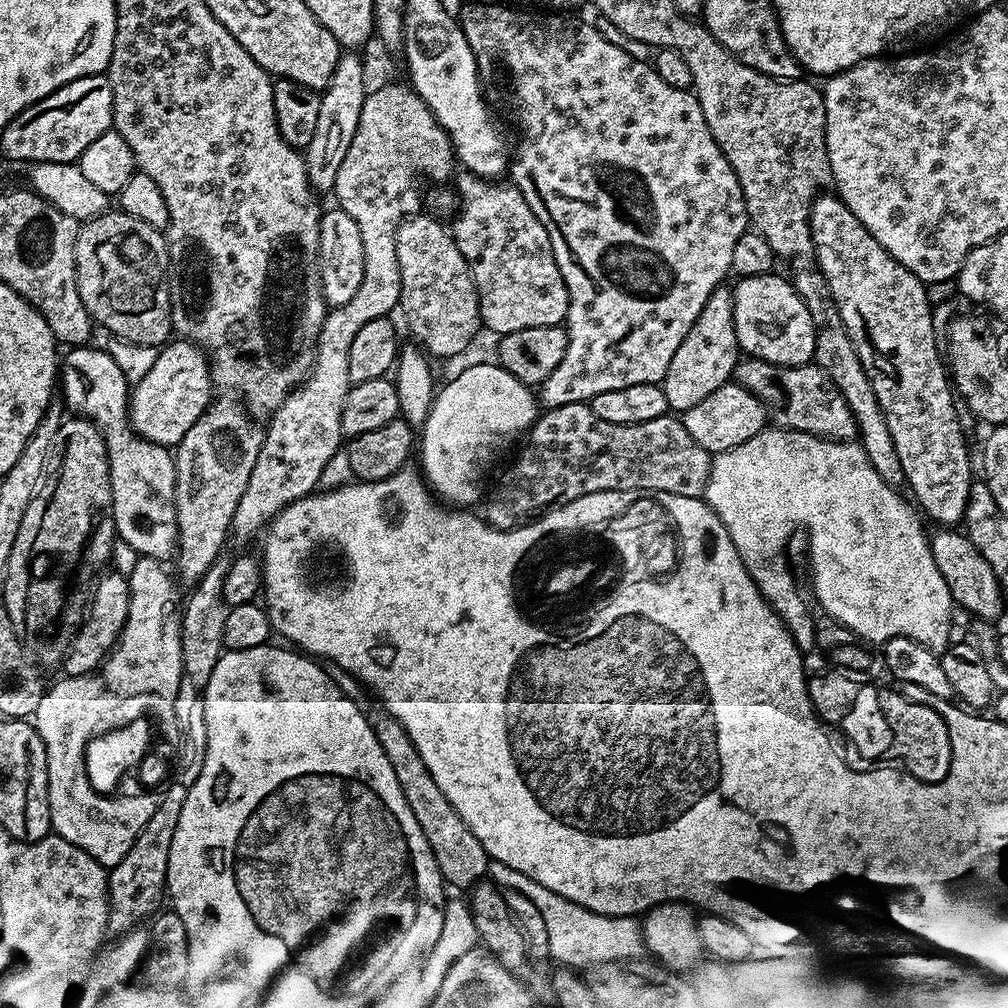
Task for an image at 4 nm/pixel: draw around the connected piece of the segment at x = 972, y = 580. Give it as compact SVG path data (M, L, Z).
M944 526L936 530L936 533L931 533L928 545L934 556L934 563L938 566L938 574L946 578L953 605L957 609L965 608L970 615L976 616L972 618L977 621L996 622L1004 612L1006 598L1000 592L1000 583L994 570L990 570L990 564L986 562L986 558L982 558L982 554L978 554L967 535L963 531Z

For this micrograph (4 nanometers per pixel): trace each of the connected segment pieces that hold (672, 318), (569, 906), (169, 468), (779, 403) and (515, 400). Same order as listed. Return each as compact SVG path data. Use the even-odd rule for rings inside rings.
M468 4L458 12L458 19L460 29L466 34L466 42L470 42L470 50L474 50L481 81L486 85L487 91L491 95L493 92L508 107L509 114L520 123L524 141L521 142L520 149L514 152L510 164L510 180L522 194L522 198L526 198L538 222L546 226L558 270L566 282L566 354L562 362L558 362L558 370L554 370L554 374L550 374L550 378L546 378L546 382L538 386L539 403L549 409L590 402L598 394L606 394L606 390L622 390L622 386L663 385L666 370L670 370L670 358L674 358L674 350L682 346L682 338L686 338L690 326L694 326L698 314L702 314L706 298L710 298L712 291L725 283L724 275L732 272L734 242L738 242L750 221L744 205L742 186L730 162L726 162L718 142L714 142L706 126L706 118L702 118L702 106L698 106L691 91L678 90L667 82L662 82L651 63L636 61L628 53L627 47L619 48L614 41L607 40L594 25L587 24L584 20L567 20L564 17L567 15L564 14L536 12L519 12L516 8L503 8L500 4Z
M492 860L488 866L488 876L491 883L507 890L525 896L536 907L540 920L544 923L544 936L548 939L548 952L561 965L577 970L595 969L601 964L614 964L619 960L634 960L641 955L644 948L642 924L639 919L630 916L603 916L591 912L588 908L578 906L558 894L554 890L546 890L538 882L526 878L518 870L510 870L502 862Z
M76 346L68 357L63 357L62 371L58 380L64 384L64 400L68 403L69 413L77 417L91 420L104 439L108 451L110 466L110 482L112 483L112 517L116 523L116 535L125 540L140 556L148 556L151 560L168 562L175 557L178 538L176 525L176 461L173 453L165 445L155 444L133 431L129 416L130 381L118 370L118 362L114 362L111 351L99 352L93 346Z
M744 358L736 365L734 380L762 401L771 423L777 428L814 434L824 440L852 442L857 439L856 419L850 406L846 406L846 400L834 382L830 382L827 374L816 367L815 363L803 364L797 368L782 368L765 360Z
M491 363L472 364L469 368L462 369L441 392L439 389L432 401L432 409L428 411L428 417L422 425L424 437L421 440L419 437L418 440L419 467L433 493L452 506L472 506L476 499L481 499L479 480L491 470L492 463L516 439L519 441L527 433L538 415L538 400L533 389L518 382L518 378L501 368L499 363Z

